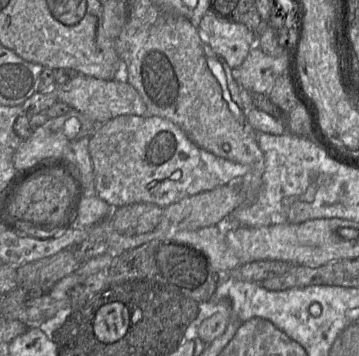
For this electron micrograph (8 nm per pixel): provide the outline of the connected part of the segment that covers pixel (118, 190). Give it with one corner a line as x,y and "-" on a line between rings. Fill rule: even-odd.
121,115
99,124
89,139
95,194
113,209
135,203
150,203
163,209
186,197
241,179
248,167
218,157
191,142
171,121
157,116

